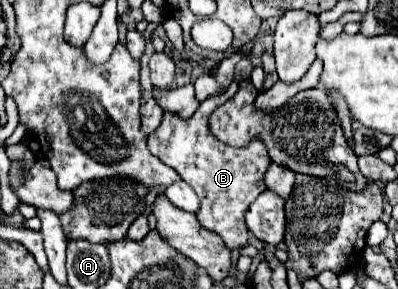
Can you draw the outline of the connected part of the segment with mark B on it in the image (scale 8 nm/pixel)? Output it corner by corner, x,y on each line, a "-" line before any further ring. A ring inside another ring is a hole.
232,82
226,92
206,98
196,110
196,114
188,120
178,118
178,114
174,112
164,112
162,124
156,128
156,132
148,136
150,152
158,156
164,164
174,168
180,178
190,184
190,188
198,194
200,208
198,212
194,212
198,222
208,230
218,232
230,250
240,250
248,244
248,228
244,222
244,214
248,206
266,190
262,178
272,162
266,146
258,136
244,148
230,148
210,134
208,116
220,104
230,100
236,94
238,86
238,82

